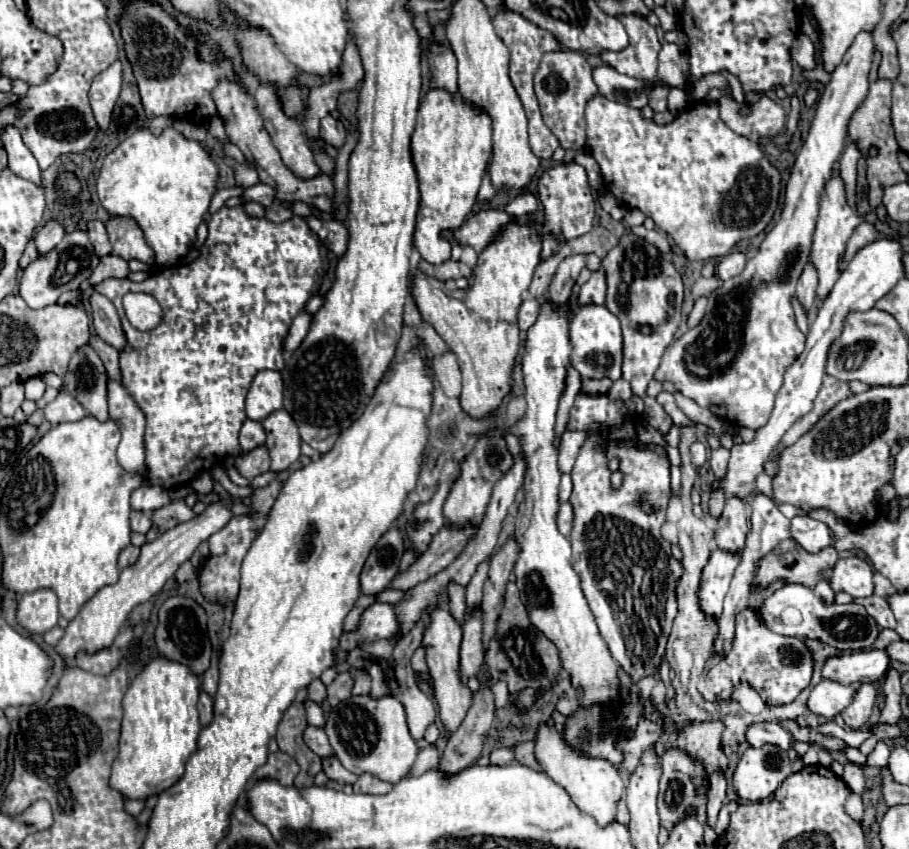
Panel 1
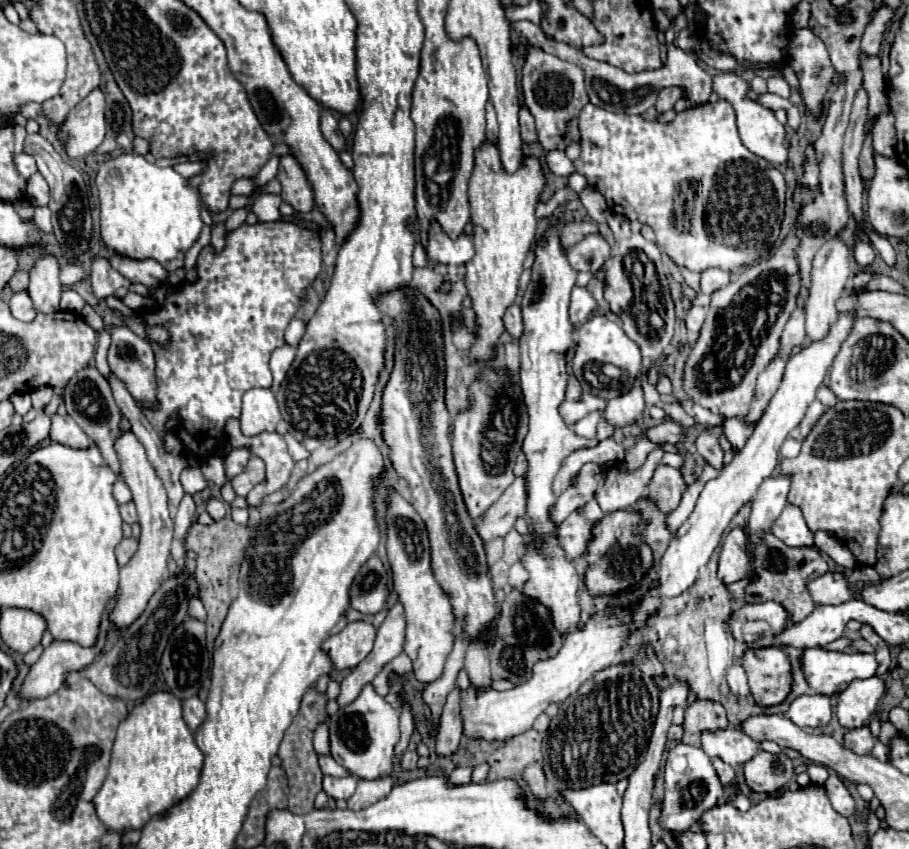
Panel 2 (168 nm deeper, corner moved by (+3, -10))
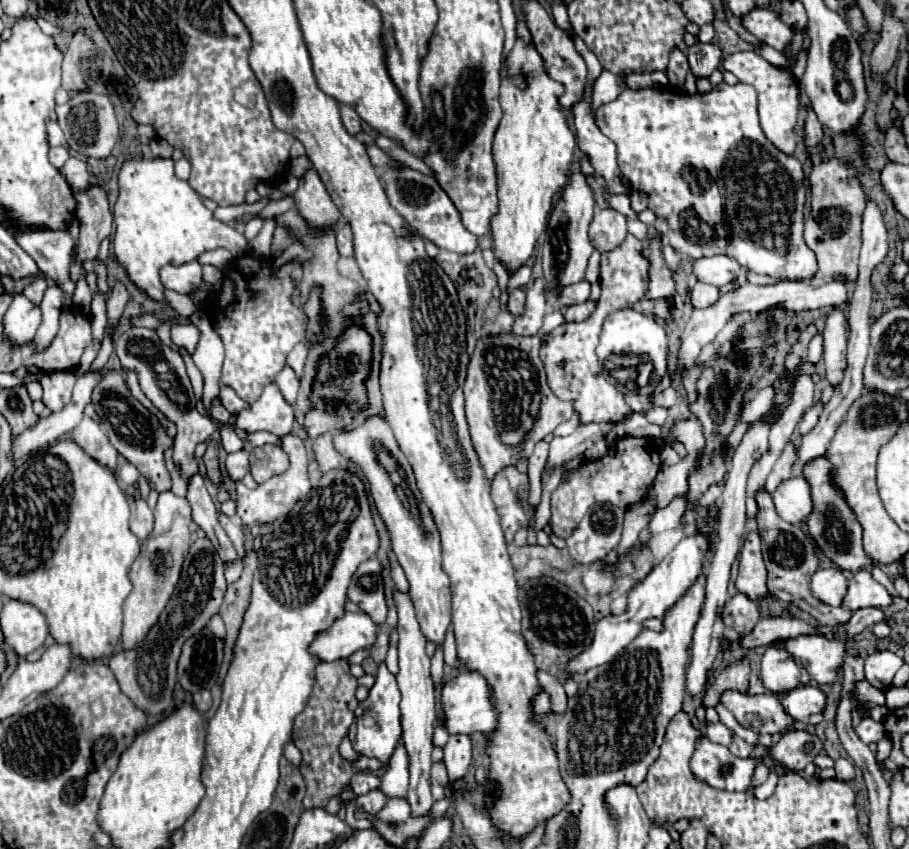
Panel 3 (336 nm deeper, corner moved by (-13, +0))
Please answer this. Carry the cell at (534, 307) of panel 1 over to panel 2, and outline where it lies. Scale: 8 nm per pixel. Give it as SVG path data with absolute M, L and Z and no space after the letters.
M512 303L512 305L506 309L506 313L504 313L504 327L506 327L506 331L508 331L514 339L518 339L518 337L522 335L524 325L522 325L522 315L520 315L520 305L518 305L518 303Z

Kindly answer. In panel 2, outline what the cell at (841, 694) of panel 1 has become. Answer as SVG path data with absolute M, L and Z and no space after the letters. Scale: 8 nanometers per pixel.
M800 695L786 711L786 717L798 727L828 725L832 717L832 703L826 695Z

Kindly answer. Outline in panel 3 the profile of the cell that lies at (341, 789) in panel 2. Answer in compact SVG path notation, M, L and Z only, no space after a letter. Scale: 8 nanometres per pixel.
M356 771L348 783L348 787L356 793L356 795L364 795L368 793L368 789L376 789L376 785L380 785L380 779L374 777L372 773L364 773L364 771Z

